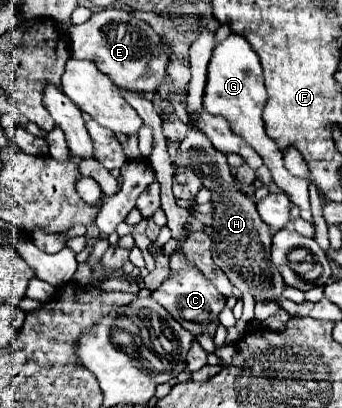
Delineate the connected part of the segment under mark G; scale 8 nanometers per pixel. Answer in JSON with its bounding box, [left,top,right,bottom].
[204,33,312,221]

